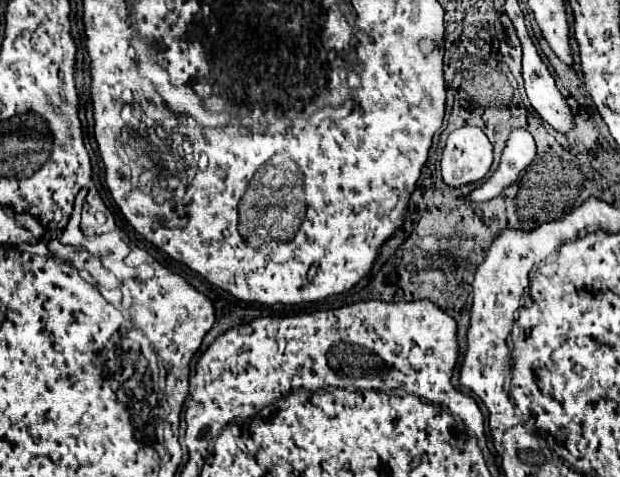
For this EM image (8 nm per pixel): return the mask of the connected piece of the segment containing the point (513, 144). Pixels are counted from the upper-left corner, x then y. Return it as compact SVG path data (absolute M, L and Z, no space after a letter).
M515 129L503 149L501 165L499 169L477 189L473 189L467 199L473 203L483 203L493 197L497 197L503 189L513 185L523 169L531 165L535 159L535 141L529 131L525 129Z

